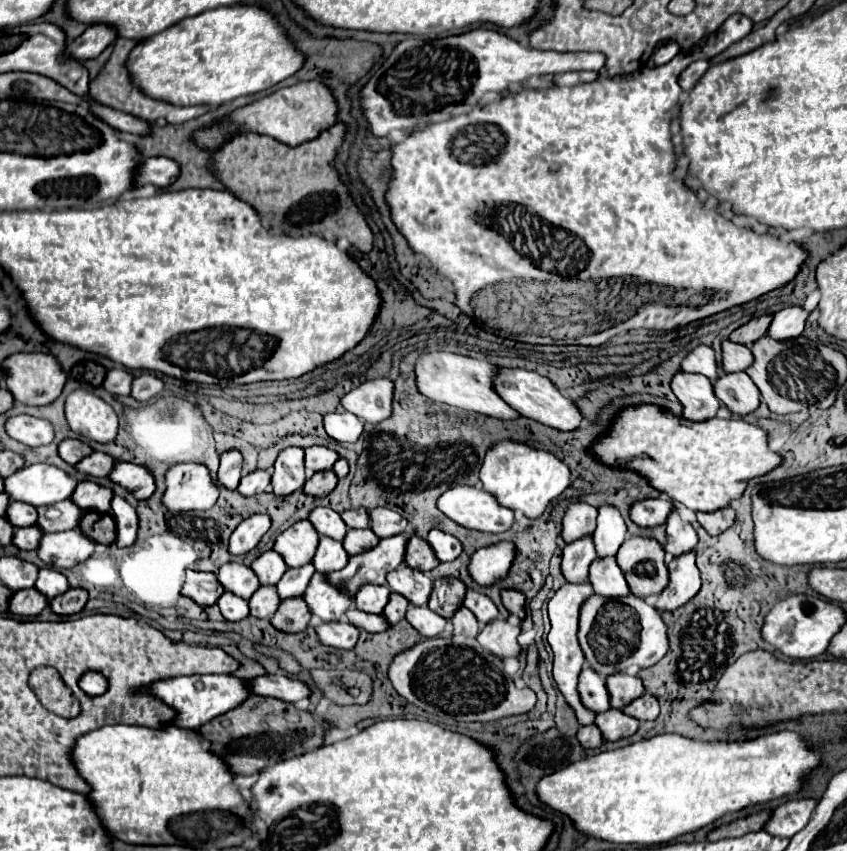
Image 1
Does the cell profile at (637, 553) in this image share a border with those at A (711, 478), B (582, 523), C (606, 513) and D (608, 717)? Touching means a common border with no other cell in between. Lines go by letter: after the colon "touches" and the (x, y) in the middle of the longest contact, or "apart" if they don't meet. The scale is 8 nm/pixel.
A: apart
B: apart
C: touches (620, 546)
D: apart

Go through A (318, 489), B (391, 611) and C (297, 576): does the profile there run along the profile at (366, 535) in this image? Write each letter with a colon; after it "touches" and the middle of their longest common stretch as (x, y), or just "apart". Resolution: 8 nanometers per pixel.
A: apart
B: apart
C: apart

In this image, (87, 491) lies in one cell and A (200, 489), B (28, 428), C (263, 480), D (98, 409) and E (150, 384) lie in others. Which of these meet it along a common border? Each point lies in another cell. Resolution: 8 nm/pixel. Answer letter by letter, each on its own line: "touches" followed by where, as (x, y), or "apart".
A: apart
B: apart
C: apart
D: apart
E: apart

